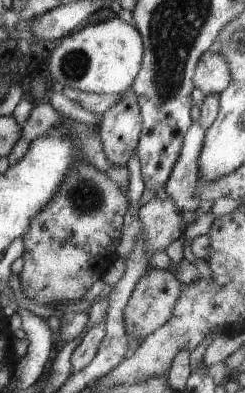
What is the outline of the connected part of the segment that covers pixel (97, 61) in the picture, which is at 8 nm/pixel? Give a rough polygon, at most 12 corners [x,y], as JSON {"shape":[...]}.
{"shape":[[116,17],[62,37],[52,81],[119,96],[144,45]]}

